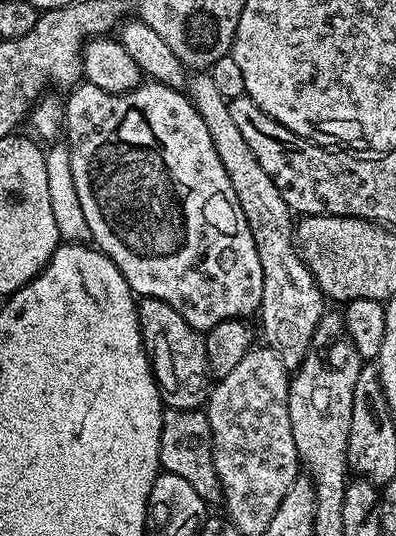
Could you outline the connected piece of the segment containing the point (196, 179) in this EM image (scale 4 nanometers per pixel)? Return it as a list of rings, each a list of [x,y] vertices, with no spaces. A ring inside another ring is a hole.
[[[83,81],[68,95],[71,96],[65,99],[65,142],[69,149],[69,165],[73,165],[73,185],[81,201],[81,210],[85,212],[85,221],[89,221],[94,246],[108,255],[117,269],[121,269],[136,296],[160,299],[165,301],[165,305],[173,305],[173,309],[177,309],[189,325],[201,332],[206,333],[221,321],[250,320],[261,305],[261,257],[257,257],[257,245],[253,245],[253,233],[249,233],[249,225],[245,221],[245,213],[241,213],[241,201],[237,201],[229,173],[225,173],[225,165],[221,165],[221,157],[217,157],[217,149],[213,149],[213,137],[209,137],[209,129],[205,129],[205,121],[201,121],[201,113],[197,113],[191,100],[183,91],[174,91],[172,87],[154,81],[144,81],[124,95],[105,93],[105,89],[97,89],[97,85]]]

